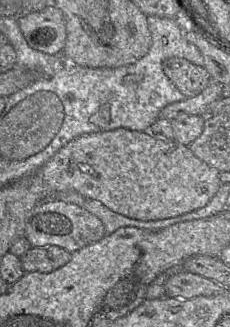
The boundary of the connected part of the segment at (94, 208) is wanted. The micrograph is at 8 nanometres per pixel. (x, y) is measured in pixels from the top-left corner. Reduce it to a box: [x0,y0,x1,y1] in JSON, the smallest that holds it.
[49,190,187,235]

